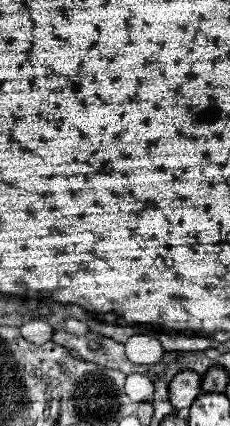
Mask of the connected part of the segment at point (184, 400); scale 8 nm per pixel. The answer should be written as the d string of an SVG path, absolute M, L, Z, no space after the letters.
M183 370L169 384L169 400L177 410L189 408L199 394L201 394L201 376L197 372Z

